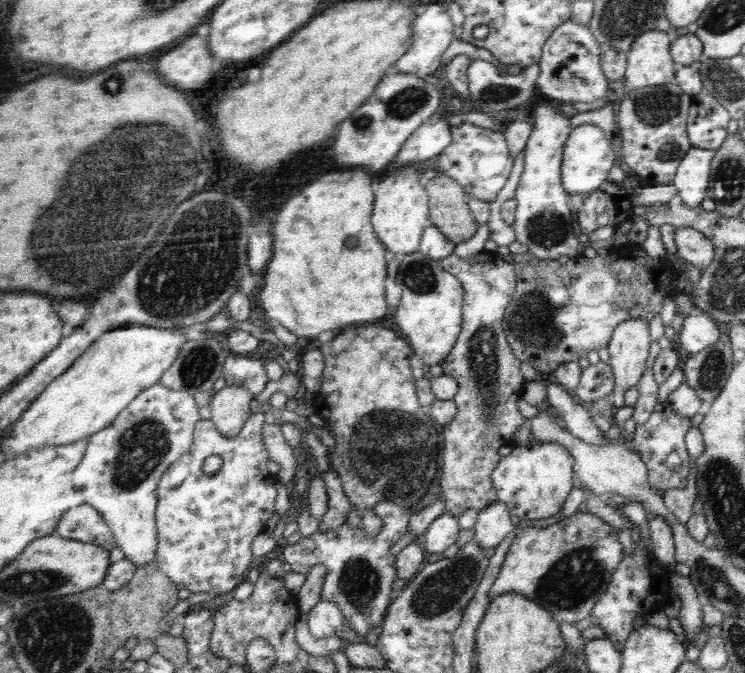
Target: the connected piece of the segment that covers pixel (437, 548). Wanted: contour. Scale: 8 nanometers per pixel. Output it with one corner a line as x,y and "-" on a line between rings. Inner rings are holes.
453,513
440,515
426,532
423,543
430,554
443,554
460,540
461,521

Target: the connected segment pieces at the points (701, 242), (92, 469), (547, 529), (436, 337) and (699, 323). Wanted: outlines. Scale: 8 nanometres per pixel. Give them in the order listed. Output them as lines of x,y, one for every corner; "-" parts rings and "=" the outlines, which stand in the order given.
676,227
673,234
677,256
694,264
699,270
710,265
714,259
714,246
702,232
690,227
=
161,382
142,392
140,396
118,416
116,422
90,438
84,462
72,476
74,485
82,489
86,503
97,508
105,516
116,534
120,550
134,562
137,569
147,568
159,559
160,539
157,512
161,502
158,491
169,468
177,463
194,446
197,424
201,422
201,405
193,393
167,387
=
583,509
556,523
523,523
516,531
518,534
507,551
500,573
489,589
489,600
492,601
503,593
517,593
542,606
558,623
576,625
586,620
598,598
607,590
613,571
624,558
622,544
618,540
618,529
=
420,251
406,255
406,260
400,268
398,285
403,290
403,296
397,306
395,316
401,330
410,339
415,352
418,352
419,357
426,365
431,367
436,366
436,364
444,364
446,358
453,352
454,346
456,346
465,327
465,285
454,273
448,272
440,264
440,261
432,260
430,256
426,256
425,253
=
695,312
688,315
683,321
680,330
680,346
689,355
697,354
704,348
717,343
720,338
718,322
710,315

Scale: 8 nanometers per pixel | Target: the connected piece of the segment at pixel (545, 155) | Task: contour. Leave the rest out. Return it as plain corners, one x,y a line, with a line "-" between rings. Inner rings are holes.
538,102
529,110
528,116
533,120
532,132
524,148
524,170
513,197
517,202
513,223
516,240
540,260
556,260
560,256
578,257
583,254
584,248
576,237
575,211
561,180
563,149
572,127
568,119
546,102

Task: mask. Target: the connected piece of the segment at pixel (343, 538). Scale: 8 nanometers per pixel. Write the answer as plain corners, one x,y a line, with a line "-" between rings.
390,500
382,501
375,508
375,514
384,520
380,536
370,536
363,529
363,524
356,528
346,522
332,532
318,530
310,538
302,537
295,544
285,544
285,559
292,566
292,572
306,576
314,572
317,566
326,566
328,577
323,600
337,602
351,628
357,634
367,636
376,627
383,629
390,605
397,595
392,588
400,578
397,557
392,557
392,546
396,546
402,536
411,531
411,519
415,512
410,506
402,506

